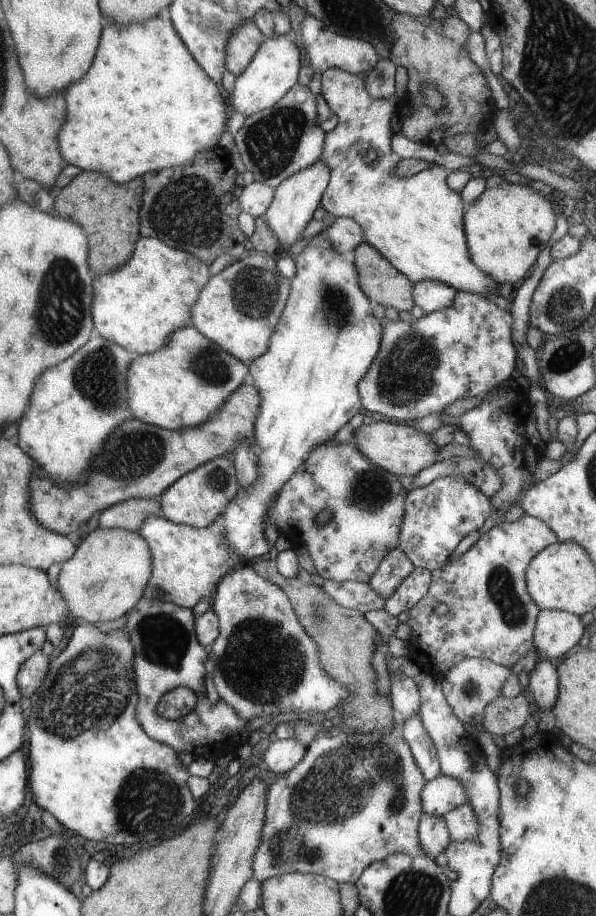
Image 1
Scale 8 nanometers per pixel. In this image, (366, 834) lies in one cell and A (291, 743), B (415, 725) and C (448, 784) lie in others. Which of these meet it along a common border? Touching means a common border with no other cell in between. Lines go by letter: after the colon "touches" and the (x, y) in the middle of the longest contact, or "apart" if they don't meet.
A: touches (295, 762)
B: touches (410, 752)
C: touches (419, 797)

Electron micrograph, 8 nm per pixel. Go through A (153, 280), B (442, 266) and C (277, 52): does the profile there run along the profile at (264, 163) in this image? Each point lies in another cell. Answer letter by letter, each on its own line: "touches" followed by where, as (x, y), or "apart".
A: apart
B: touches (321, 145)
C: touches (274, 102)

